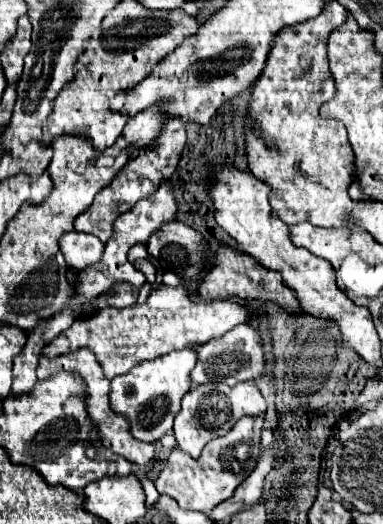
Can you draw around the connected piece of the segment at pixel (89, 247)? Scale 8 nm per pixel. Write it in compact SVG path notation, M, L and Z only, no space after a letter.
M68 232L60 238L60 250L66 264L78 272L96 264L102 258L104 244L100 238L84 232Z

